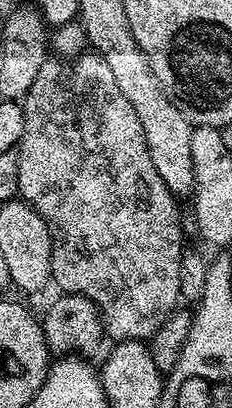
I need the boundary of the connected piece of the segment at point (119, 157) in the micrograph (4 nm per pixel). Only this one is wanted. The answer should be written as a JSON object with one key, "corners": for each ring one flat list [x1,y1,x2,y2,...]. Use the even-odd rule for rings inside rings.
{"corners":[[79,53,73,57,47,57,44,65,40,65,40,73,36,73,36,81,32,81,32,89,28,89,26,98,21,100,22,112,24,113,24,137,20,141,20,185,18,186,18,195,28,205,32,205,40,217,44,217,44,221,48,225,48,233,52,237,52,273,50,274,53,286,58,286,59,292,67,295,83,295,88,297,97,305,101,311,104,320,104,331,107,336,111,335,111,340,121,341,123,339,140,339,150,341,154,338,155,333,164,325,165,321,173,314,180,303,182,290,180,289,180,273,182,272,182,248,184,240,182,240,182,223,178,220,178,203,179,200,168,189,168,185,164,185,164,181,160,177,160,173,156,171,156,165,152,165,152,157,148,153,148,145,144,141,144,129,140,129,140,117,136,117,136,109,132,109,132,105,128,105,128,97,124,97,124,93,120,93,120,85,116,85,116,77,112,77,112,69,108,69,108,65,97,53]]}

